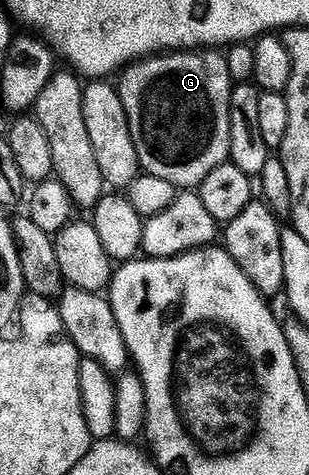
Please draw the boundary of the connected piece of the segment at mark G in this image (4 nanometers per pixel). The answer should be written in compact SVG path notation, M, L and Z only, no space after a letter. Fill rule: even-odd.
M215 48L168 52L140 62L132 62L117 78L121 104L125 104L125 116L129 116L129 132L133 132L133 144L137 148L139 165L146 173L161 176L177 188L198 188L213 172L230 159L229 104L233 79L231 66Z

